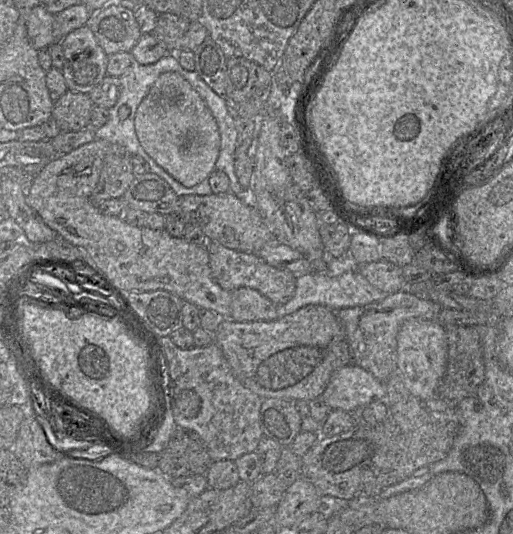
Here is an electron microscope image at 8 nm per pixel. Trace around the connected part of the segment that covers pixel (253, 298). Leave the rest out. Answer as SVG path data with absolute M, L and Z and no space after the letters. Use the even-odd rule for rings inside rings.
M241 287L231 292L231 316L237 322L273 321L278 318L277 305L255 289Z

